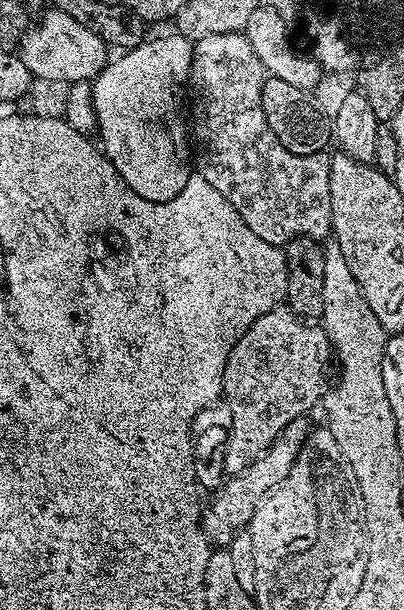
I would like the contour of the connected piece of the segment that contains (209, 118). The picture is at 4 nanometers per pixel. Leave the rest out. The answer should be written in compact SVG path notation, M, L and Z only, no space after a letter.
M244 32L196 38L188 79L191 89L193 85L191 157L196 172L239 211L259 239L284 247L296 237L328 238L333 228L328 160L321 153L291 155L275 139L261 106L266 76Z

